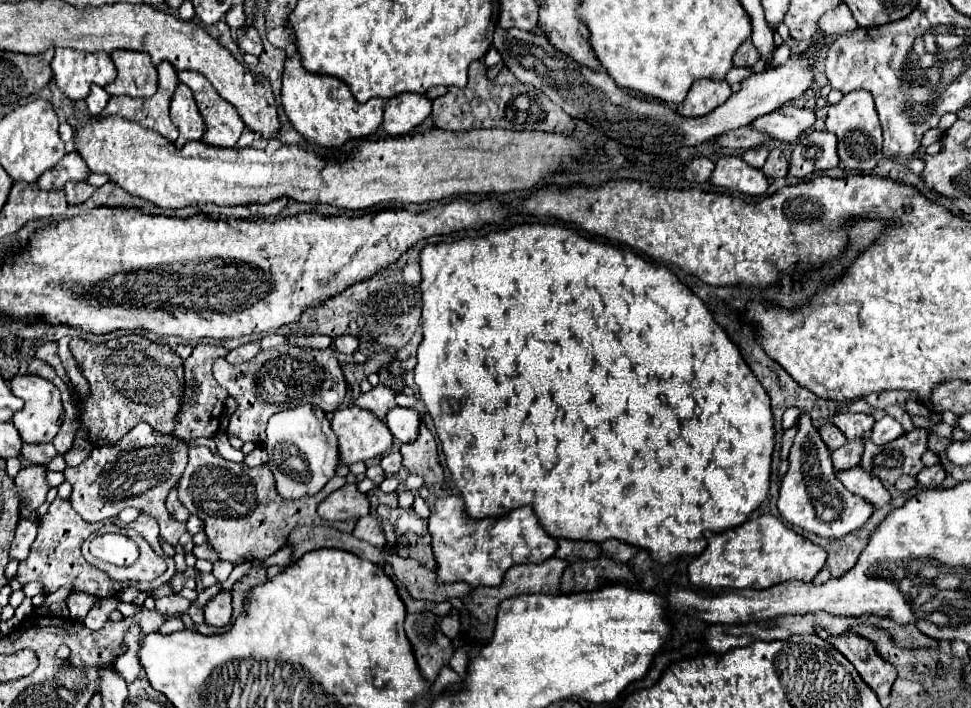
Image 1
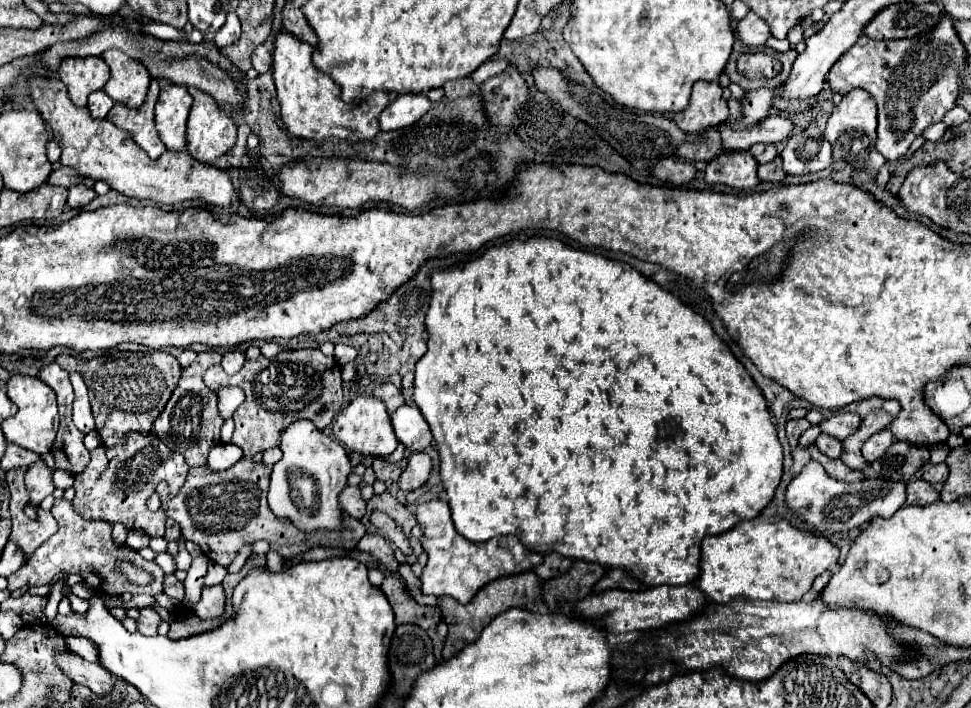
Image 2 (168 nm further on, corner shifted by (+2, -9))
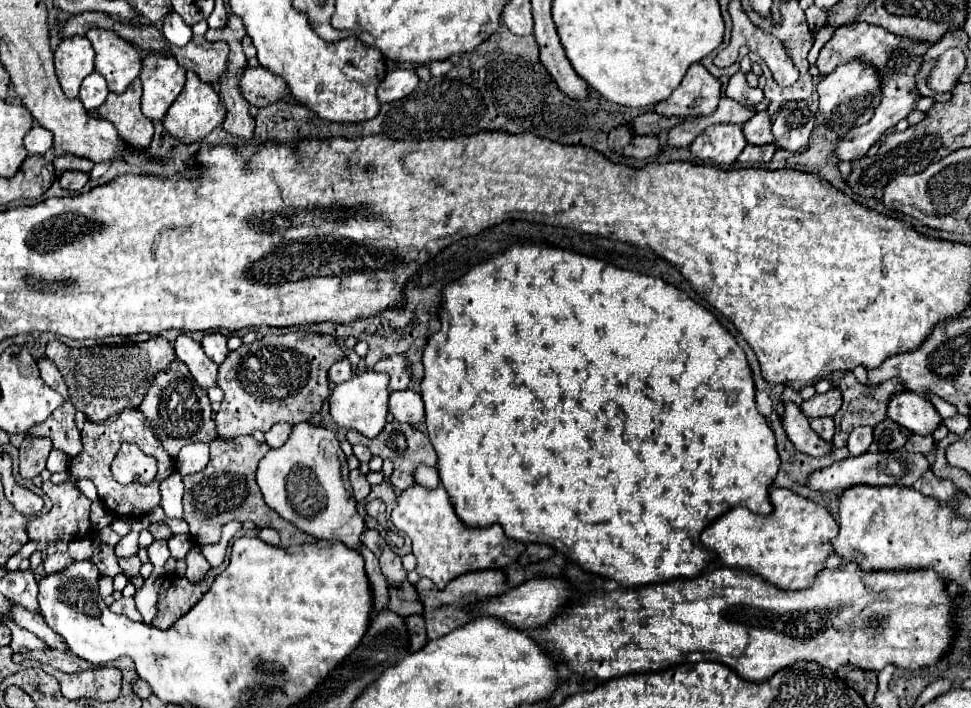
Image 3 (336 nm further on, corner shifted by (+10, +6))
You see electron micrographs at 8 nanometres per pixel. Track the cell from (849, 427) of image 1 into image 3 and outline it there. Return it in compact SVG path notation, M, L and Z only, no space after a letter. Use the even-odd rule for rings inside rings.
M838 388L828 390L826 394L816 394L814 398L802 402L802 412L808 418L818 418L818 416L834 416L842 406L842 392Z

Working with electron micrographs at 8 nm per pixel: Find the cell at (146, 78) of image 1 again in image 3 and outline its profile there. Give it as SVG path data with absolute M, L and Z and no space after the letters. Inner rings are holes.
M92 28L86 36L96 50L96 72L106 78L112 92L122 94L142 70L138 50L112 30Z

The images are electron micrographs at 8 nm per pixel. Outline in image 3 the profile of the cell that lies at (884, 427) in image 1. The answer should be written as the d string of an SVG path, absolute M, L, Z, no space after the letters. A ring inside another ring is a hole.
M860 426L860 428L852 430L852 434L848 438L848 450L852 456L864 454L870 444L872 444L872 428L870 426Z

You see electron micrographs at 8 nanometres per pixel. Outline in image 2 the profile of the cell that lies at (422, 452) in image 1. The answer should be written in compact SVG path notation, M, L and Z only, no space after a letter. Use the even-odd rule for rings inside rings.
M412 453L408 457L408 467L406 471L400 475L400 489L402 491L414 491L420 485L424 485L428 481L428 475L432 471L432 463L430 457L426 453Z

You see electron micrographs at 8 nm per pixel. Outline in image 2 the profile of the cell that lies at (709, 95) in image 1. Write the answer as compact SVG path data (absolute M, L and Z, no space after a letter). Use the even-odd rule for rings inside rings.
M700 81L692 89L690 103L674 115L674 123L684 133L700 133L728 119L728 105L722 97L722 87L716 81Z

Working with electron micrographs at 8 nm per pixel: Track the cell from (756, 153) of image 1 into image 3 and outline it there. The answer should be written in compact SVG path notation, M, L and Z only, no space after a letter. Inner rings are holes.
M762 110L752 120L748 120L748 124L744 124L742 128L744 128L744 136L746 136L748 144L762 146L762 144L772 144L774 142L772 120L770 120L766 110Z

